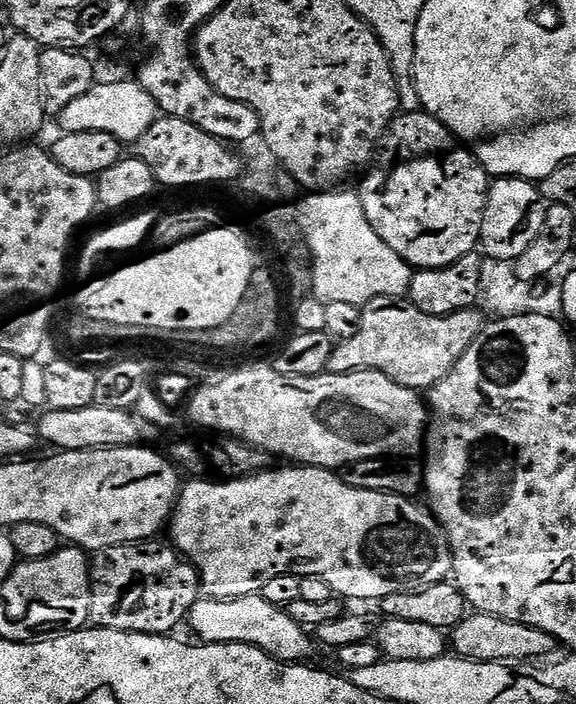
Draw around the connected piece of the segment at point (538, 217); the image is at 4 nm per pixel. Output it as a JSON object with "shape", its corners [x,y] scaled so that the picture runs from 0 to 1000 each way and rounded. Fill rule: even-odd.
{"shape":[[[861,253],[847,263],[844,298],[837,304],[837,327],[832,351],[849,371],[880,369],[891,372],[920,354],[934,338],[953,291],[925,257],[894,253]]]}

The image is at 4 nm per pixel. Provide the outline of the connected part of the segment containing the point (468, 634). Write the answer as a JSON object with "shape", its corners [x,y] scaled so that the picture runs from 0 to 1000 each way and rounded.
{"shape":[[[842,869],[807,874],[802,884],[795,884],[781,898],[781,920],[800,938],[821,938],[832,943],[859,943],[863,940],[938,940],[969,920],[969,912],[948,895],[934,895],[927,889],[913,889],[899,884],[885,884],[872,878],[858,878]]]}

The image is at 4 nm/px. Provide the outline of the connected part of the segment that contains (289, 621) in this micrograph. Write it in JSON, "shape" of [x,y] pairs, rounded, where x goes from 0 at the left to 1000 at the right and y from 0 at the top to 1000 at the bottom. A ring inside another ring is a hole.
{"shape":[[[451,844],[405,852],[349,849],[333,862],[332,886],[347,902],[342,905],[356,915],[438,915],[443,920],[467,926],[476,936],[495,940],[533,939],[545,916],[536,893],[510,884],[510,878],[503,878],[495,865],[462,855]]]}

